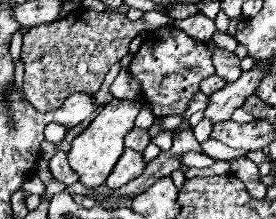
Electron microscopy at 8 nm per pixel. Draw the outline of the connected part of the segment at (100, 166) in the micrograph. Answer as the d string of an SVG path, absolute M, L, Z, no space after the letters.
M112 99L110 103L106 103L100 109L100 113L94 117L94 121L72 141L72 147L68 151L68 163L70 163L72 171L78 173L84 187L94 189L106 181L106 177L110 175L112 167L116 165L118 157L124 151L124 137L134 127L134 119L136 119L140 107L142 107L142 103L138 99L134 99L134 101Z

